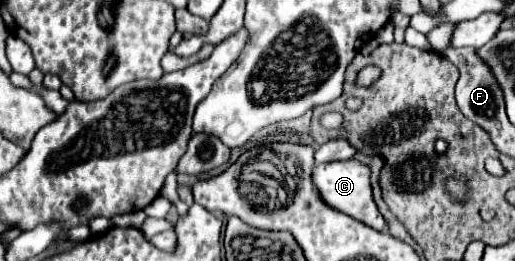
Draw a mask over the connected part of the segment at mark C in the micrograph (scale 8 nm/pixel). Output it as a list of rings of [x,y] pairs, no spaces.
[[[348,160],[348,162],[326,162],[314,168],[314,184],[318,192],[322,194],[324,202],[334,206],[336,210],[364,222],[366,226],[378,230],[378,232],[388,232],[388,224],[384,216],[380,214],[374,196],[372,196],[372,186],[370,186],[370,166],[358,162],[358,160]]]

